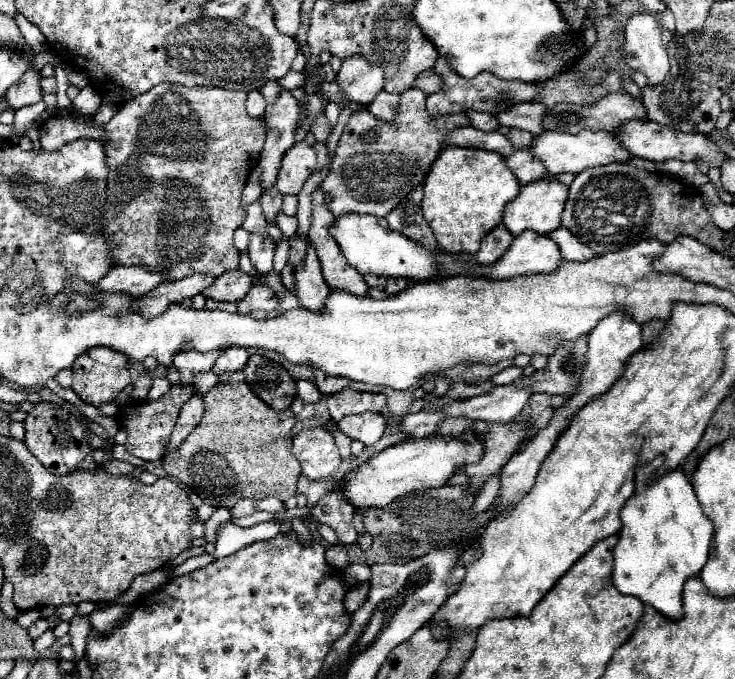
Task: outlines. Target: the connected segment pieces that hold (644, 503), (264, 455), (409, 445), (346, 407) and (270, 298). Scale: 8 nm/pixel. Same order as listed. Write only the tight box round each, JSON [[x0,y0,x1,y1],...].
[[611,456,713,620],[163,371,301,508],[339,432,483,508],[327,388,387,422],[237,284,277,314]]

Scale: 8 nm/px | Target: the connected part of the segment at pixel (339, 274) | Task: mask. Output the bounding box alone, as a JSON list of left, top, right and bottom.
[307,188,369,296]

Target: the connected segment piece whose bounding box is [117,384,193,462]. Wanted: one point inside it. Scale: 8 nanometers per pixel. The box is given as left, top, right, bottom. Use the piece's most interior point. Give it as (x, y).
(151, 423)

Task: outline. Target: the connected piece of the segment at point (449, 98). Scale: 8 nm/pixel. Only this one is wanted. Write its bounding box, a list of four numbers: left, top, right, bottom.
[427,66,543,116]

